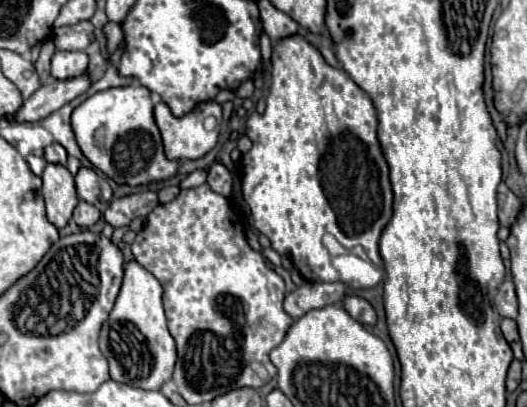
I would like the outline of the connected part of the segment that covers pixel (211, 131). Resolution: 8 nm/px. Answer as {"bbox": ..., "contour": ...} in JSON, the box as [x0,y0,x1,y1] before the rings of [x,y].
{"bbox":[155,100,221,160],"contour":[[[211,100],[195,106],[195,110],[191,110],[183,118],[175,118],[167,108],[167,104],[159,102],[155,106],[155,122],[159,126],[163,148],[169,160],[199,160],[217,144],[219,130],[221,130],[221,106]]]}

